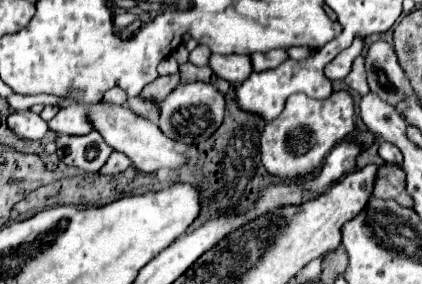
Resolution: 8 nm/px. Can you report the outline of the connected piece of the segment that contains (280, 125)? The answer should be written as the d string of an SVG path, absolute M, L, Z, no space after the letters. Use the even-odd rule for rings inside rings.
M334 92L326 100L314 100L306 94L288 98L282 114L268 122L260 136L260 156L264 168L280 178L298 180L316 172L328 152L356 130L356 104L350 92Z

